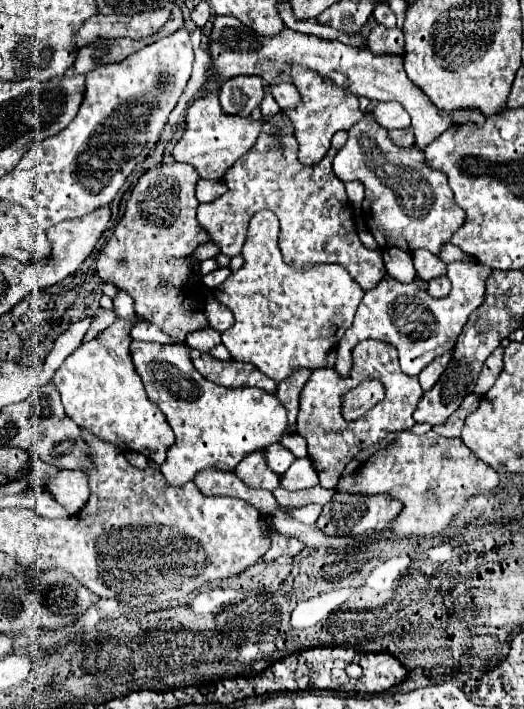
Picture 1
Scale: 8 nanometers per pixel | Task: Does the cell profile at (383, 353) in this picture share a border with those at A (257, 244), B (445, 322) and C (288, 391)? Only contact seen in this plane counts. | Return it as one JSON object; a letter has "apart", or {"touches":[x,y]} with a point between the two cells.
{"A":{"touches":[319,368]},"B":{"touches":[381,342]},"C":{"touches":[299,396]}}

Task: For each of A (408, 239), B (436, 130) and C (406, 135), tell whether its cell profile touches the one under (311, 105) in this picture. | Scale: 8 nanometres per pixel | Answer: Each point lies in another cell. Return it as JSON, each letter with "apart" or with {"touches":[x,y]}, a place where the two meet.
{"A":{"touches":[357,121]},"B":{"touches":[324,77]},"C":"apart"}

